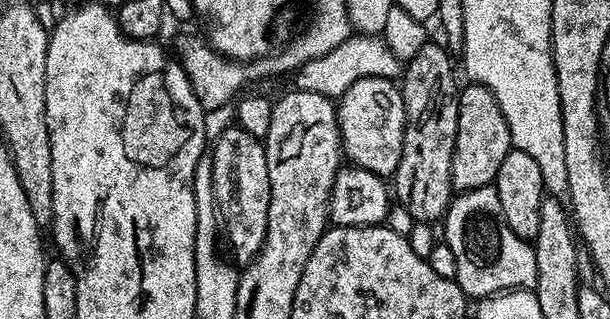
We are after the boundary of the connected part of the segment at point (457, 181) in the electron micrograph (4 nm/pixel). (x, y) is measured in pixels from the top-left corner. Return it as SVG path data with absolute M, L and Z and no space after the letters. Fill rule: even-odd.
M465 84L458 99L458 119L454 119L454 147L450 151L448 176L449 198L459 199L470 195L470 191L491 185L494 171L498 171L498 163L509 148L506 123L502 121L494 99L490 99L482 87Z

